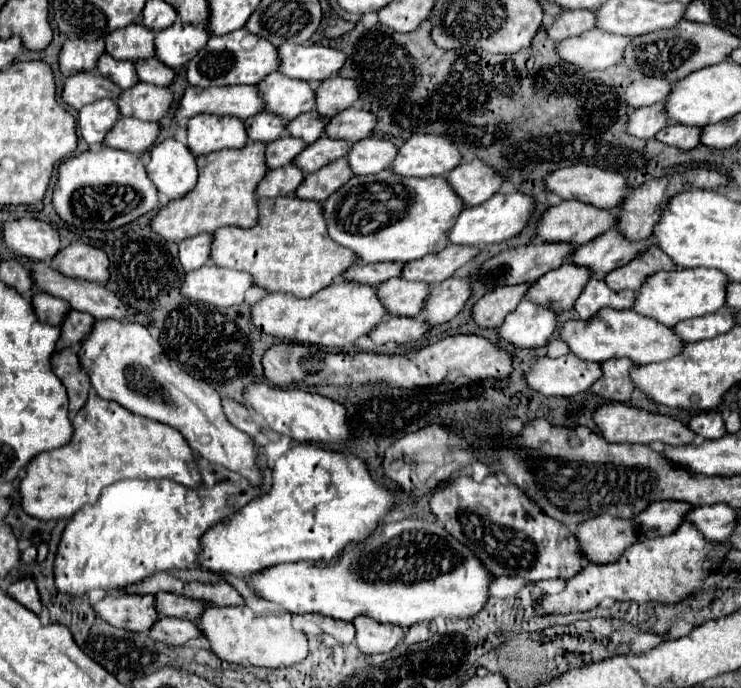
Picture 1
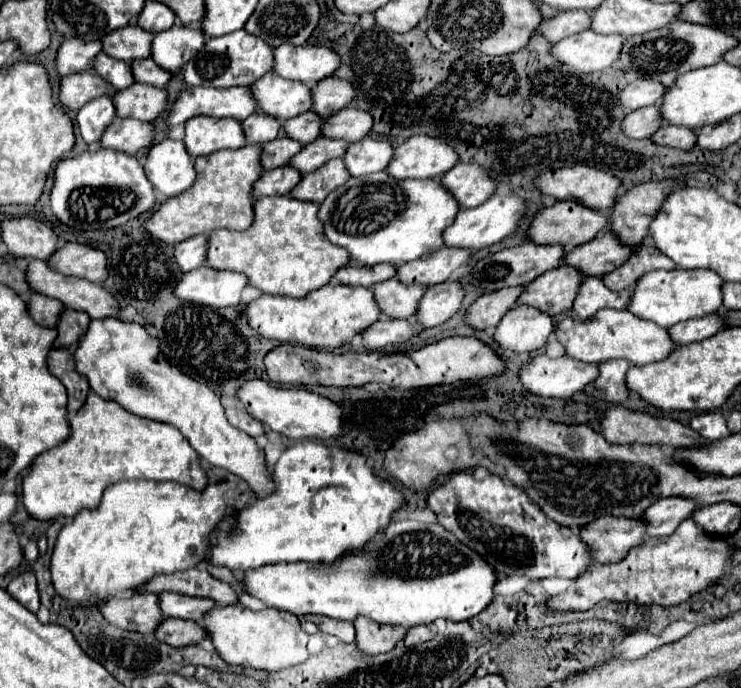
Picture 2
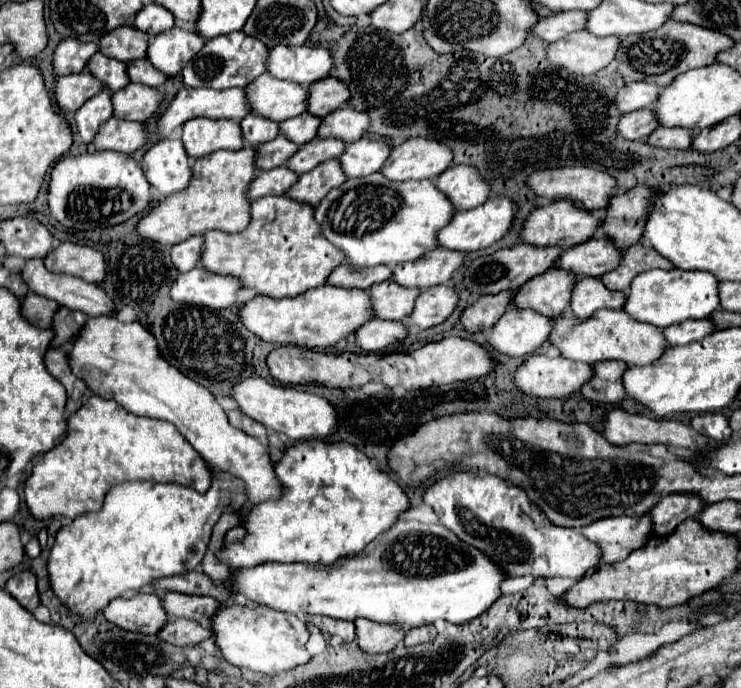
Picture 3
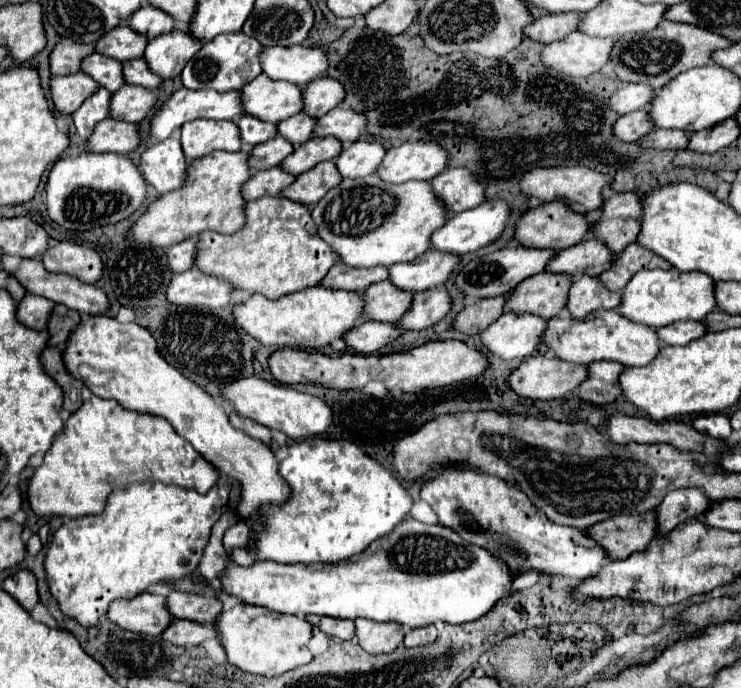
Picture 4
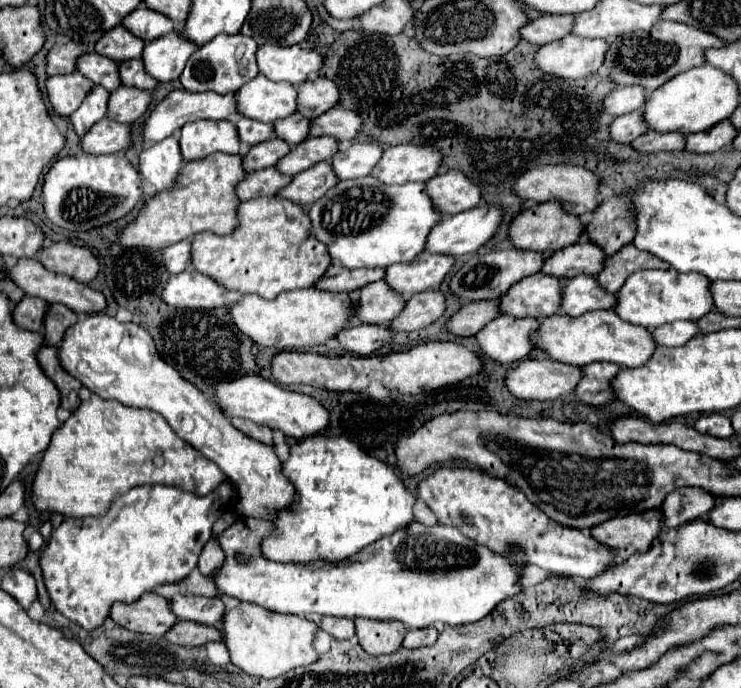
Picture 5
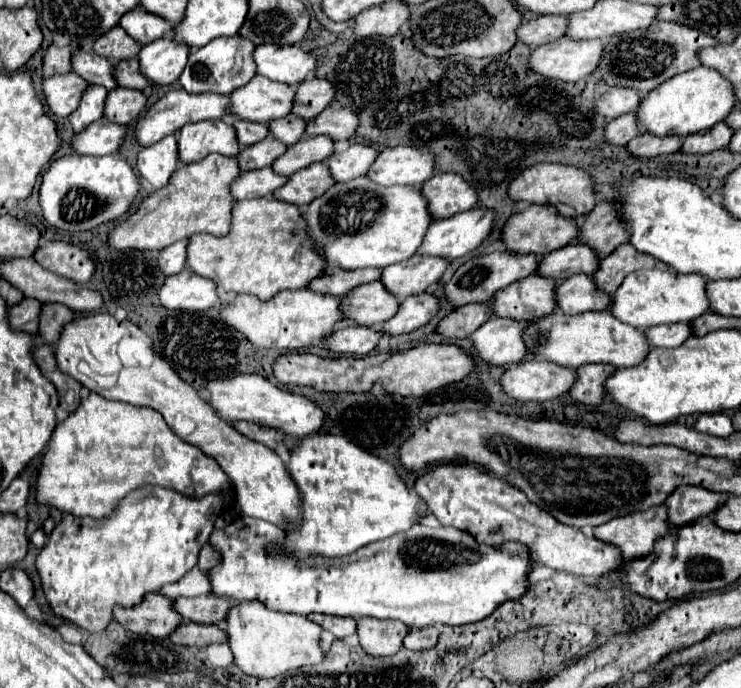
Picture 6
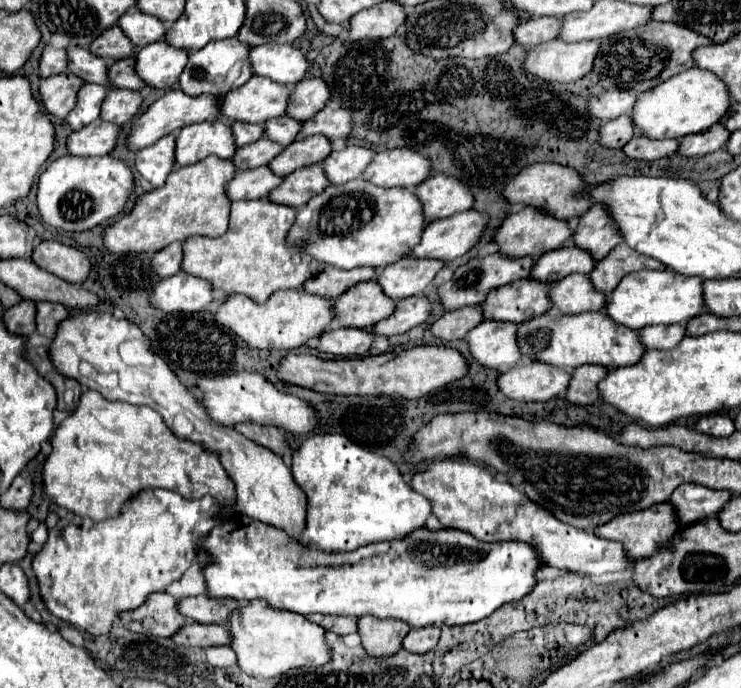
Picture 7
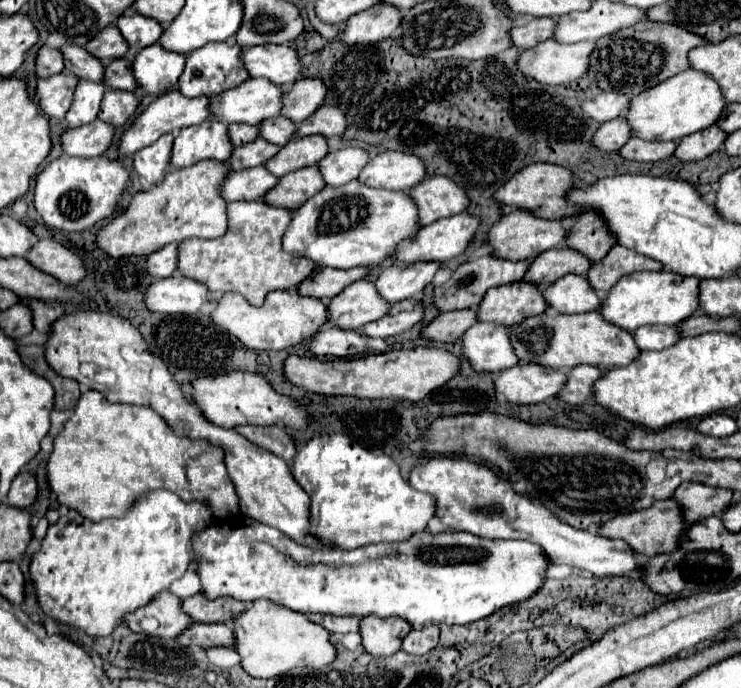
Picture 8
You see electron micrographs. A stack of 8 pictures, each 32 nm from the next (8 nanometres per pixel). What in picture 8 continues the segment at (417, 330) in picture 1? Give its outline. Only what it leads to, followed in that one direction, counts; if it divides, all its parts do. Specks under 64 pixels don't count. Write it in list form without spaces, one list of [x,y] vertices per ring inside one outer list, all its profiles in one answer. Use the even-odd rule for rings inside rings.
[[[322,326],[320,332],[314,334],[310,344],[306,344],[306,350],[318,358],[322,356],[346,358],[352,354],[362,354],[364,348],[366,348],[366,336],[360,336],[354,330],[340,330],[326,326]]]

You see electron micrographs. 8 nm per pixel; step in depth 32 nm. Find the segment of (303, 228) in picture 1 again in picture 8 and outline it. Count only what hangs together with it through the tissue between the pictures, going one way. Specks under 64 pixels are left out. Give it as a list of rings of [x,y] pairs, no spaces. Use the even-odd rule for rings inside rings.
[[[230,202],[228,210],[228,230],[222,238],[216,240],[200,240],[200,238],[188,238],[178,244],[178,272],[182,276],[188,276],[192,280],[202,280],[202,284],[210,292],[238,292],[242,294],[250,304],[260,306],[264,302],[264,296],[272,290],[288,290],[300,284],[316,266],[300,256],[290,256],[282,250],[280,240],[282,234],[290,222],[292,212],[284,208],[272,208],[264,202]]]

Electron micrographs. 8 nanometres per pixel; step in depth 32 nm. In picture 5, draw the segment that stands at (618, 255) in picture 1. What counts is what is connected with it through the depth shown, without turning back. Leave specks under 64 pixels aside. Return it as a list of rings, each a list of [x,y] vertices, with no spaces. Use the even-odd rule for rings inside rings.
[[[580,240],[578,244],[572,244],[568,248],[562,248],[550,254],[544,260],[540,272],[556,278],[566,278],[566,280],[578,274],[596,276],[602,270],[604,258],[606,256],[598,246],[594,246],[588,240]]]

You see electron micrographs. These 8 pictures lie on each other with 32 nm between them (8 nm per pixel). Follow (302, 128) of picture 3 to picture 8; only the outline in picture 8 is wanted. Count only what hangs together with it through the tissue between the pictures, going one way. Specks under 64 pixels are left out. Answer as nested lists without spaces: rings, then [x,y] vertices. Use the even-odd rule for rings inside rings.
[[[274,116],[274,118],[262,120],[258,124],[258,128],[260,128],[260,138],[268,140],[270,144],[284,146],[292,138],[292,134],[296,130],[296,124],[290,122],[288,118],[284,118],[284,116]]]

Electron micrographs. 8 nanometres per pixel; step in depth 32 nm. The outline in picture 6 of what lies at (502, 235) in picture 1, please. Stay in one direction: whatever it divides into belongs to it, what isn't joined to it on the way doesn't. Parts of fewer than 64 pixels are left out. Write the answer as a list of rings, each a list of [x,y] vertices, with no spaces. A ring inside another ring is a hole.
[[[472,208],[450,218],[434,220],[416,254],[444,256],[446,260],[460,258],[476,250],[490,234],[494,212],[486,208]]]

